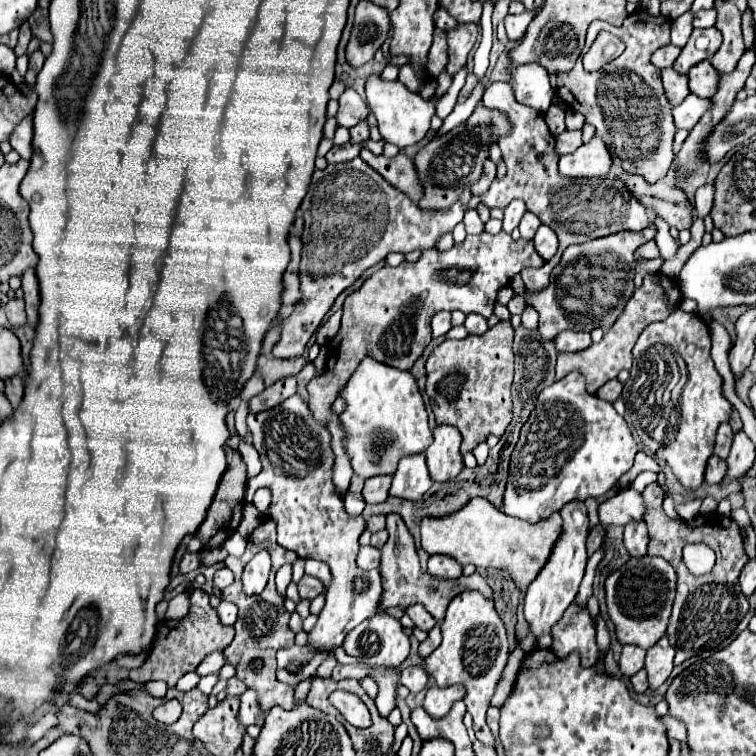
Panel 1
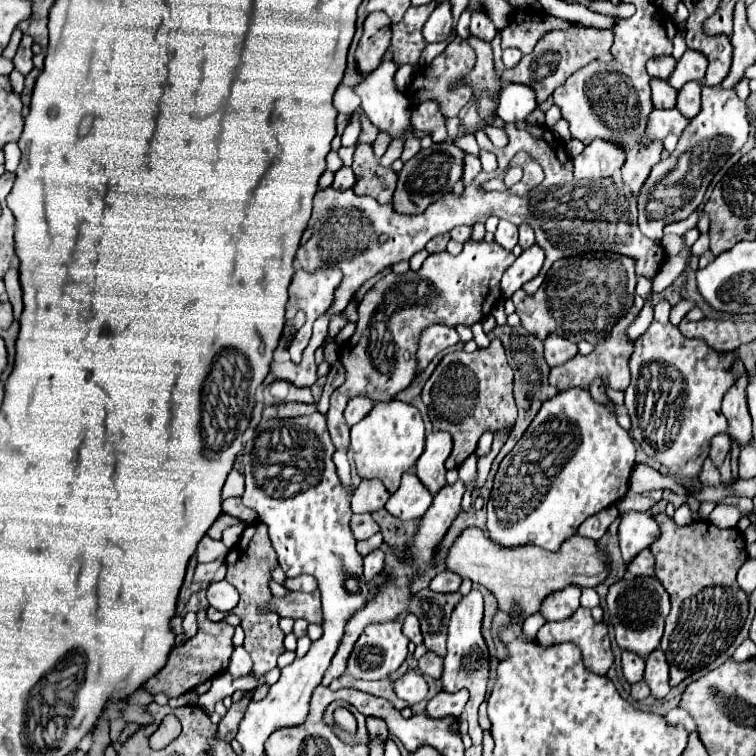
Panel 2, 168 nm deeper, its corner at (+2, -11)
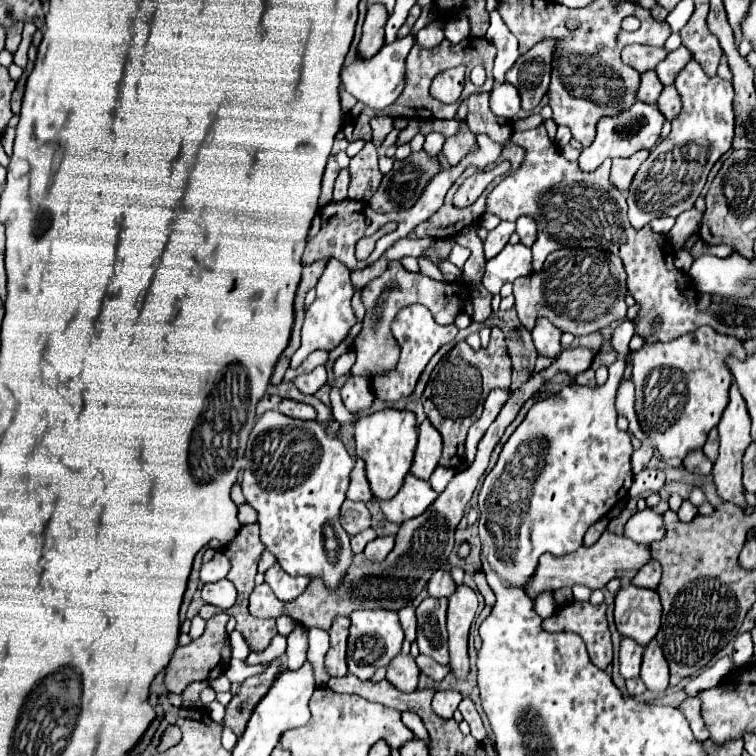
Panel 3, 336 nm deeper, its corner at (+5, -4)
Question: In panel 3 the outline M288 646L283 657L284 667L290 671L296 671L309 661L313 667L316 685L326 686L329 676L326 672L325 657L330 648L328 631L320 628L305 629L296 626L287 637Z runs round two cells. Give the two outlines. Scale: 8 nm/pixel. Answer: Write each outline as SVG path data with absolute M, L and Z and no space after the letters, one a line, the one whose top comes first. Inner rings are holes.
M296 626L287 637L288 646L283 657L284 667L296 671L307 661L308 629Z
M320 628L308 629L308 649L307 661L311 663L314 672L316 685L326 686L329 683L329 676L326 672L325 657L330 648L330 637L328 631L322 631Z

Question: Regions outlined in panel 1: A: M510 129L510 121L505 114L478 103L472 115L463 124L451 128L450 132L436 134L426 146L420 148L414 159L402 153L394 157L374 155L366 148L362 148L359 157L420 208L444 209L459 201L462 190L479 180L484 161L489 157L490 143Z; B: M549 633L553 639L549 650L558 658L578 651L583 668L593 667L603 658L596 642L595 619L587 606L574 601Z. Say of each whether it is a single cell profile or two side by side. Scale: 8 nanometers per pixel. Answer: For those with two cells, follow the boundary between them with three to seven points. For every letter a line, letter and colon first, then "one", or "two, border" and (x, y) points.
A: two, border (413, 159), (414, 171), (422, 188), (422, 195), (417, 203)
B: one

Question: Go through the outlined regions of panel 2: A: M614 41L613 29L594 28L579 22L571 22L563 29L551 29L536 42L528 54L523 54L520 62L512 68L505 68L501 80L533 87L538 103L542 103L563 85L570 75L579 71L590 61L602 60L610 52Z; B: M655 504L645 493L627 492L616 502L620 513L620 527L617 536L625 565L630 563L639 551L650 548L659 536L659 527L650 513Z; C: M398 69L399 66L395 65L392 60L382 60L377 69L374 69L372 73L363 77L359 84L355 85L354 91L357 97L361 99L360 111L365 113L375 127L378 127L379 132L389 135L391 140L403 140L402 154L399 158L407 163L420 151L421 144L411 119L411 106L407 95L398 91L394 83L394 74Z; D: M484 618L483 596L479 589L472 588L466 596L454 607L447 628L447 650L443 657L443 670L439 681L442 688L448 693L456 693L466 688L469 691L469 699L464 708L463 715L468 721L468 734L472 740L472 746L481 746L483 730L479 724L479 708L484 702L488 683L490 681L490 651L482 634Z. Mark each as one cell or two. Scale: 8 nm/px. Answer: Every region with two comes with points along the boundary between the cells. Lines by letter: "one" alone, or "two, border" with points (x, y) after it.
A: one
B: two, border (649, 512), (625, 510), (620, 514)
C: one
D: one

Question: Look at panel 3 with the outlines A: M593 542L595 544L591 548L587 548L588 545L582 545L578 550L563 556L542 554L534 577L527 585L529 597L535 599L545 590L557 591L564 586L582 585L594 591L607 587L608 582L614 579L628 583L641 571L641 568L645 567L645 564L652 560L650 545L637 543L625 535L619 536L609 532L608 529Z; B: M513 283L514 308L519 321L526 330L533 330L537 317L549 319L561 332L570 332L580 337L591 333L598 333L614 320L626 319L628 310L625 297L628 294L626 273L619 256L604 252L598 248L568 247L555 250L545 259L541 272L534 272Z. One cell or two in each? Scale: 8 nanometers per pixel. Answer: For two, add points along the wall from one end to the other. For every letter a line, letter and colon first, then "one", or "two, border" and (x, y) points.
A: one
B: one

